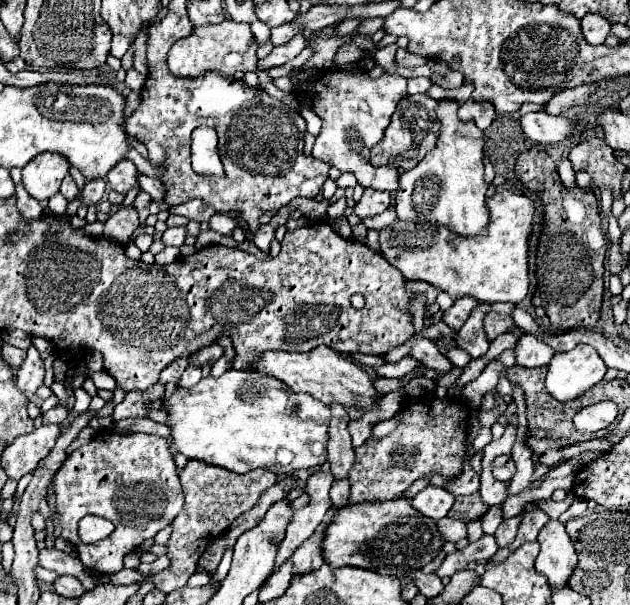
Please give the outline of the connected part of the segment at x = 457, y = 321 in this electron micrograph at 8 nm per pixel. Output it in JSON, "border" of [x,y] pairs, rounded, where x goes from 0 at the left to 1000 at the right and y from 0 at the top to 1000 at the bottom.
{"border":[[[735,491],[735,494],[725,494],[722,498],[722,504],[713,511],[713,514],[706,514],[706,521],[703,521],[703,531],[719,544],[719,547],[729,547],[732,544],[732,537],[741,531],[741,524],[744,524],[744,517],[754,511],[754,494],[748,494],[748,491]]]}

